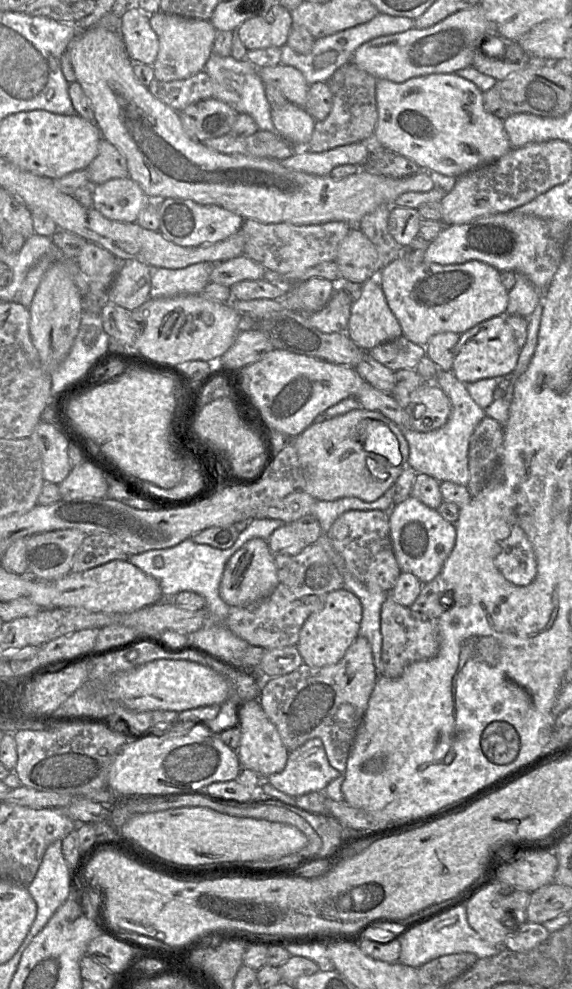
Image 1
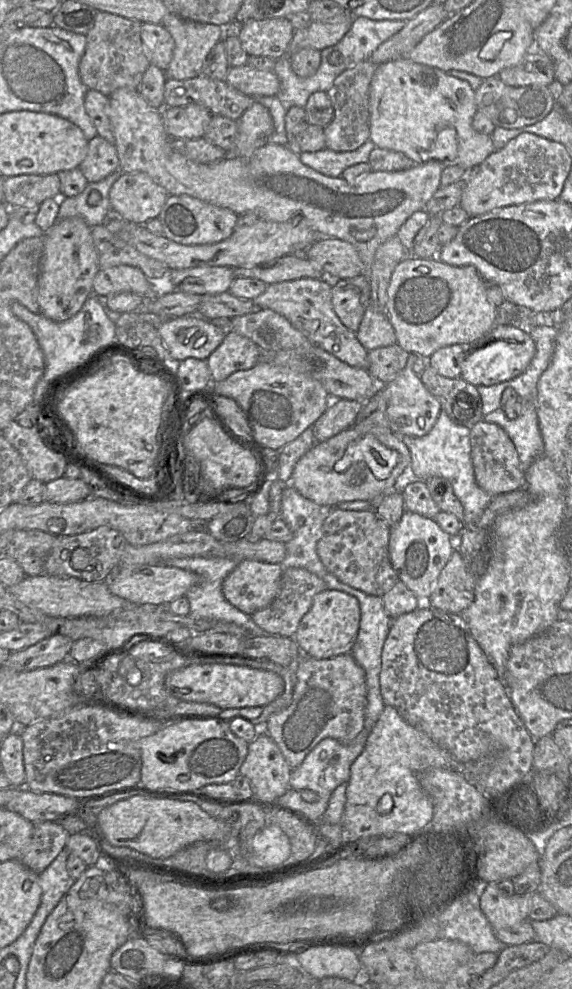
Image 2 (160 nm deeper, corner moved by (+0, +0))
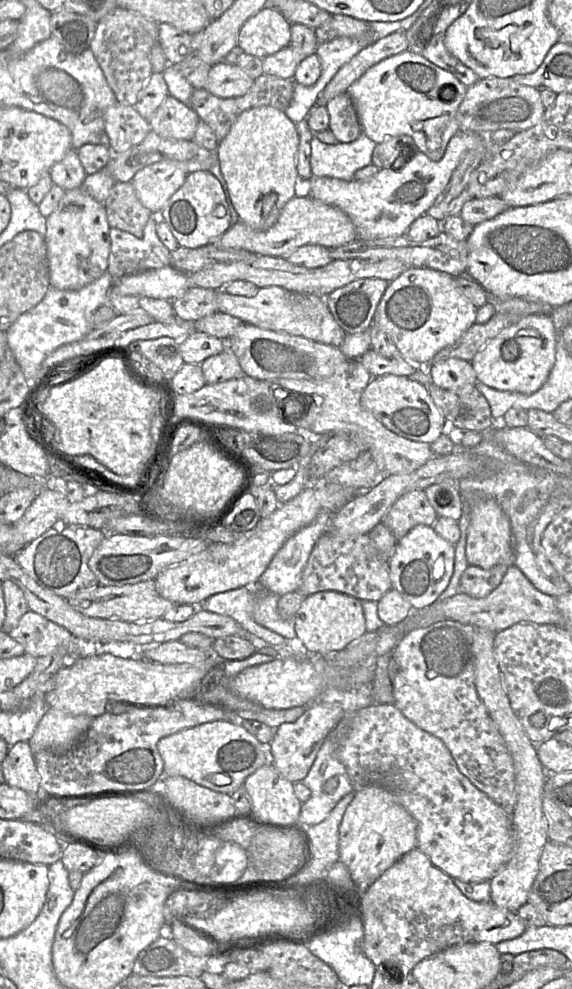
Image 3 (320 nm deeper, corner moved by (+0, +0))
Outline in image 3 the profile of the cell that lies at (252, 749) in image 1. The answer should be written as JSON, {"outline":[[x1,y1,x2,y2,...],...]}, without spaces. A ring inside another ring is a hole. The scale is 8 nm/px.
{"outline":[[268,763,244,782,251,801,250,815,259,825,279,825,303,829,298,822,301,802,294,793,294,784]]}

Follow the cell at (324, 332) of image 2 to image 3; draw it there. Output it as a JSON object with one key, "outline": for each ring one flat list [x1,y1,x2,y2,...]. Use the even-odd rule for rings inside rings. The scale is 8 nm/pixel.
{"outline":[[280,286,259,288,251,297,228,294,223,289,216,294,218,311,260,328,302,336,310,340,340,347,346,332,335,322,325,298,312,293,290,291]]}

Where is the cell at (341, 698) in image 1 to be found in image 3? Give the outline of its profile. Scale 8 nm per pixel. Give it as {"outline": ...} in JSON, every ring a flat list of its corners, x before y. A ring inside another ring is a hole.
{"outline":[[315,702,295,722,283,723,274,729,274,736,269,744,271,763,290,782,302,782,326,737,343,717,344,710,339,703]]}

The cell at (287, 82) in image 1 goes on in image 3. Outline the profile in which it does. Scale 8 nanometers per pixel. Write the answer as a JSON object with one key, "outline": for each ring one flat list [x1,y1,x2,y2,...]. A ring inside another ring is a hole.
{"outline":[[221,61,211,66,202,88,221,98,240,97,248,92,254,80,238,65]]}

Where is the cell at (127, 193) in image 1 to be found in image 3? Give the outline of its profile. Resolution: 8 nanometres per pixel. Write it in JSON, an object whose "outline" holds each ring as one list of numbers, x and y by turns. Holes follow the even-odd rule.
{"outline":[[162,160,140,169,131,183,142,205,158,216,187,175,185,164,176,160]]}

